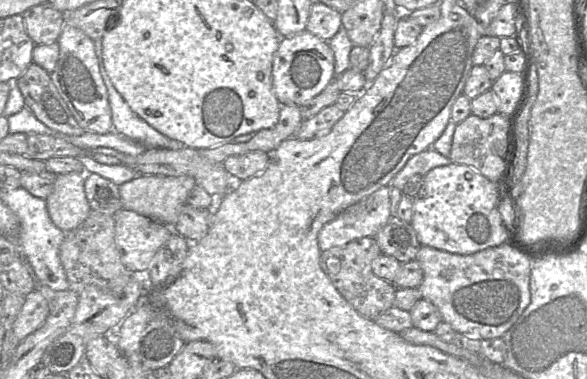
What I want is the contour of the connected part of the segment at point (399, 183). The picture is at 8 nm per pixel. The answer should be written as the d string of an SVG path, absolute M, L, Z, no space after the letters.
M427 149L412 156L405 166L393 177L390 187L396 187L402 191L407 180L416 174L425 176L430 170L440 166L446 166L451 160L433 149Z

